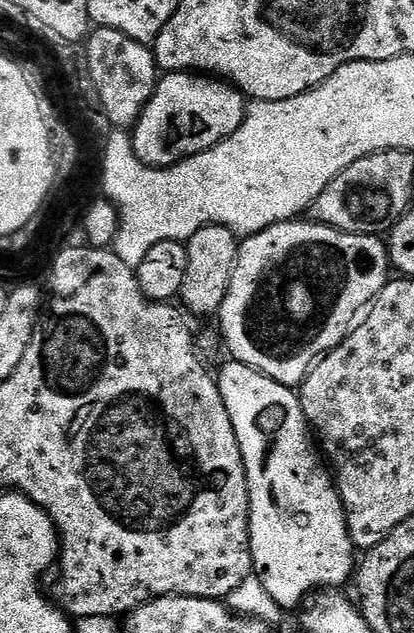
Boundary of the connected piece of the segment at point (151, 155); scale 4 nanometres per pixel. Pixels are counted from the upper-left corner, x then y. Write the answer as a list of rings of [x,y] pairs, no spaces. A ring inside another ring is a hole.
[[[194,71],[168,72],[155,85],[154,94],[130,133],[131,149],[142,164],[151,168],[180,164],[231,137],[241,126],[247,109],[243,93],[222,78]]]

